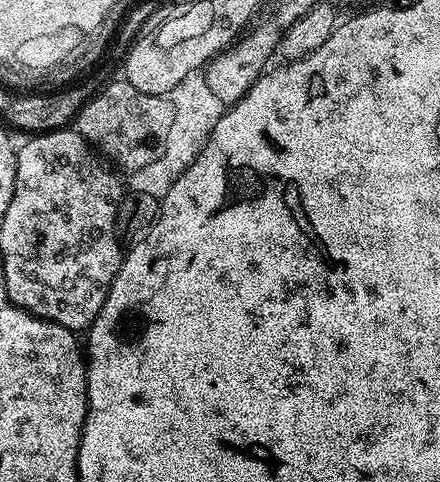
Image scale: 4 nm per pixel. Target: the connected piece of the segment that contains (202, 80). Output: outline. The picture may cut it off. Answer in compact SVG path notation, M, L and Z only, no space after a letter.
M201 71L186 74L186 77L174 86L168 97L174 106L174 117L163 153L155 160L153 166L143 169L138 175L131 175L131 184L128 185L133 192L150 194L157 198L163 197L172 182L196 160L196 156L204 148L214 126L217 125L218 118L226 111L226 106L210 90L207 77Z

